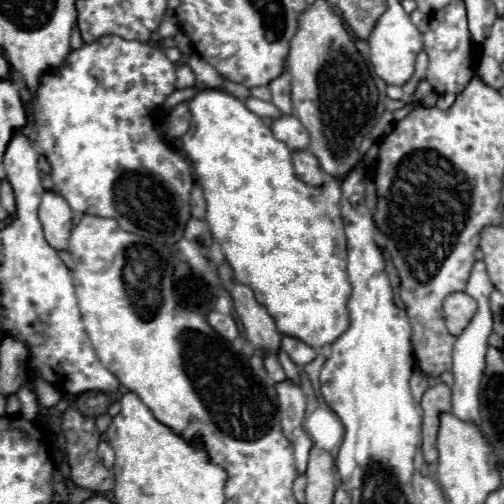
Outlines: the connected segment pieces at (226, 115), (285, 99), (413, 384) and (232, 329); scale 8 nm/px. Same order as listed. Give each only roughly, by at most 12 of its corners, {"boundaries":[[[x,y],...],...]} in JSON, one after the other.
{"boundaries":[[[242,100],[188,102],[234,278],[312,348],[348,328],[342,180]],[[288,72],[270,82],[272,102],[282,114],[292,114]],[[414,368],[410,388],[416,404],[428,388],[428,376]],[[210,312],[208,322],[230,342],[238,336],[232,316]]]}

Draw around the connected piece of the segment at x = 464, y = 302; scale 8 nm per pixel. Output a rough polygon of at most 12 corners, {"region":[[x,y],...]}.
{"region":[[466,292],[444,300],[444,320],[458,336],[476,312],[476,300]]}

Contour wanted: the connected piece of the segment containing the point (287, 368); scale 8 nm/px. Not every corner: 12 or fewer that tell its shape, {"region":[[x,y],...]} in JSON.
{"region":[[280,350],[278,360],[286,378],[300,384],[300,374],[296,364]]}

